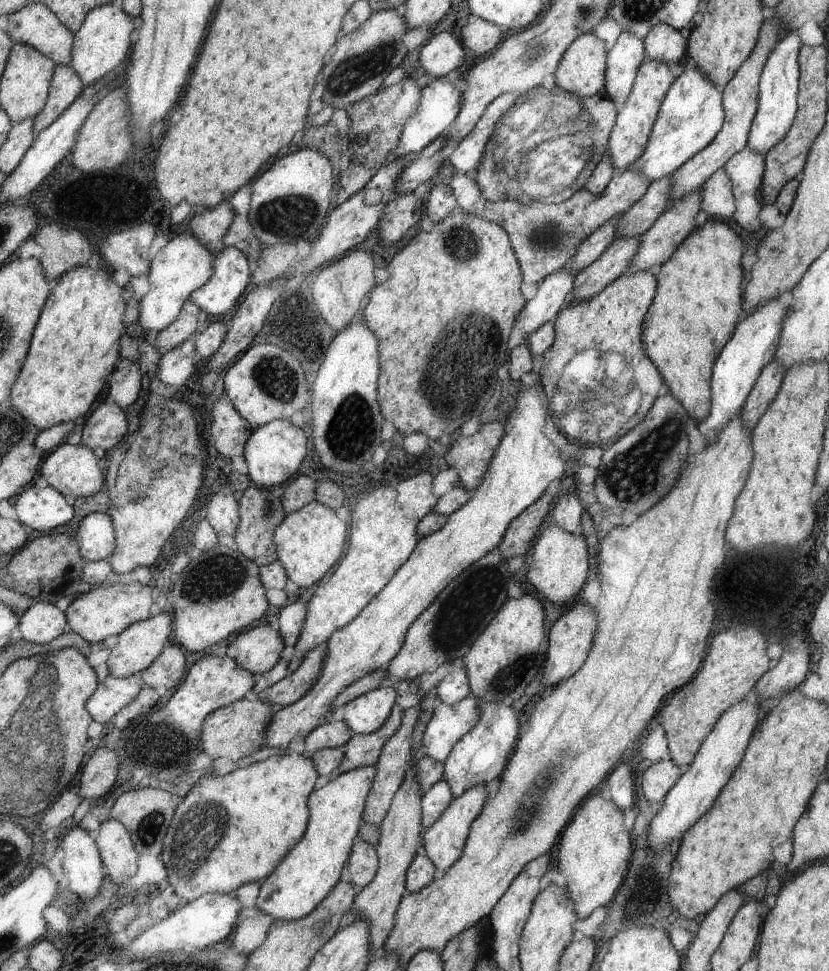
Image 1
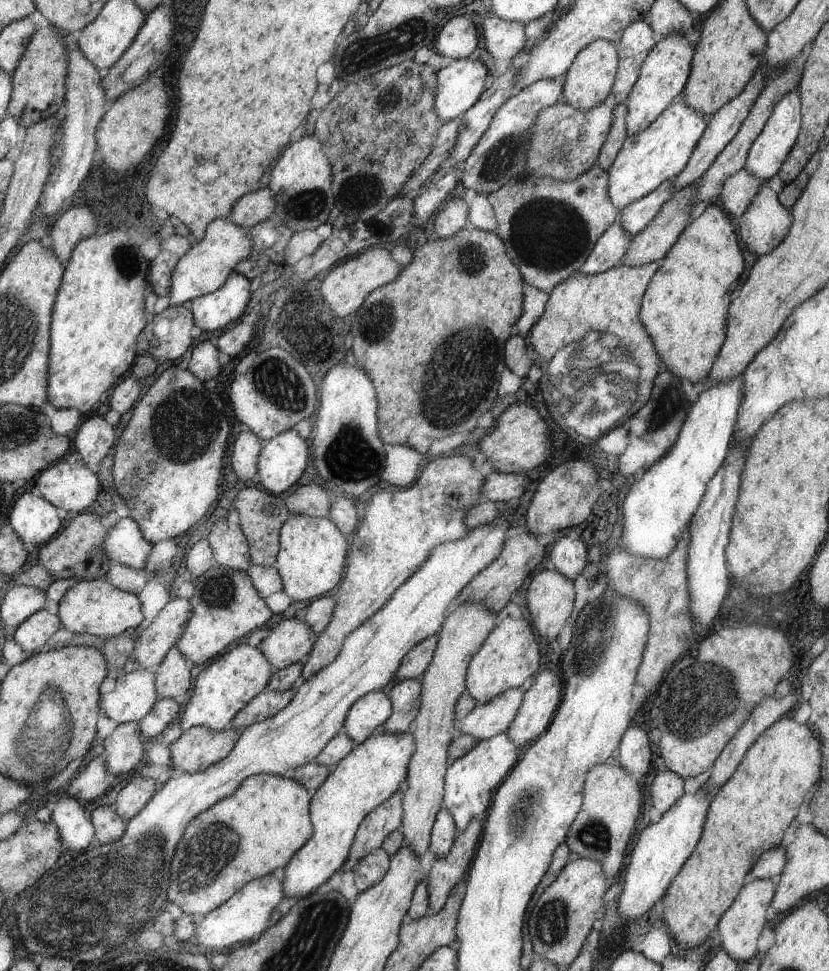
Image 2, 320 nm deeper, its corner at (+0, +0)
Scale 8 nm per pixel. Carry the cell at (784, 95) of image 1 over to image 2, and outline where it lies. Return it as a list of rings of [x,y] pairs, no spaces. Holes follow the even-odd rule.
[[[796,89],[784,95],[774,107],[763,131],[753,142],[745,162],[746,170],[763,182],[776,176],[784,164],[790,149],[797,144],[801,127],[801,100]]]

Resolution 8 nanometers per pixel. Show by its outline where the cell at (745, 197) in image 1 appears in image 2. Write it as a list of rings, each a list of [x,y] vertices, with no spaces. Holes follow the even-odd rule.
[[[764,181],[738,224],[740,242],[756,256],[772,252],[788,234],[793,216]]]

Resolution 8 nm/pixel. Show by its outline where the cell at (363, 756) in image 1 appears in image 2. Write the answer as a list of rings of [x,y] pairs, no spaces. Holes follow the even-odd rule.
[[[420,678],[400,679],[388,690],[393,700],[393,714],[380,730],[403,733],[409,731],[421,708],[422,681]]]

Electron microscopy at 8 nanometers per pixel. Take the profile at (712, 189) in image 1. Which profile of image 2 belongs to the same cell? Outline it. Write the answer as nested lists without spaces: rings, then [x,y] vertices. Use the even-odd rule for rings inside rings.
[[[744,168],[726,179],[718,197],[721,197],[728,213],[740,217],[751,205],[751,200],[762,185],[762,180]]]

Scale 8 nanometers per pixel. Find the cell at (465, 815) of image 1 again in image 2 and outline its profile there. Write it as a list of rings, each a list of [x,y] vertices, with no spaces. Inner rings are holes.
[[[471,820],[463,831],[458,831],[451,851],[432,865],[426,878],[429,912],[437,913],[445,907],[454,888],[466,876],[482,835],[482,822]]]

